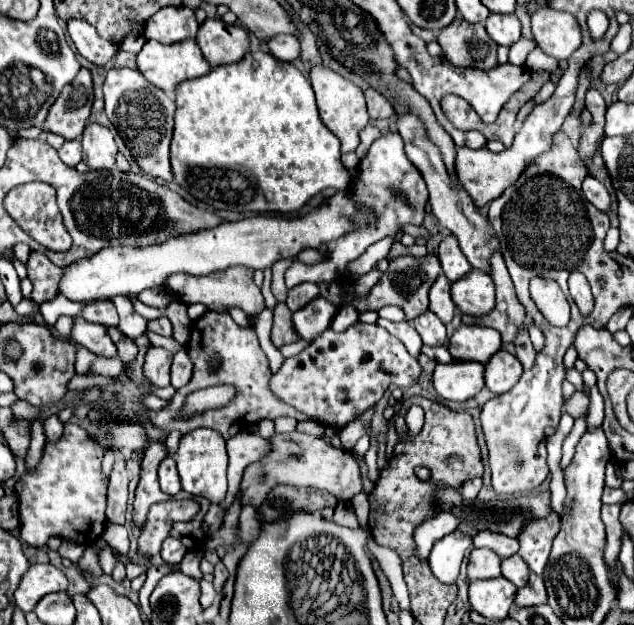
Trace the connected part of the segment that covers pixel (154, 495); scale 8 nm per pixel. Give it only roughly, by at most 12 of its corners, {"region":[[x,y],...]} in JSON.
{"region":[[151,444],[141,462],[133,522],[143,530],[151,504],[167,500],[157,482],[165,444]]}

